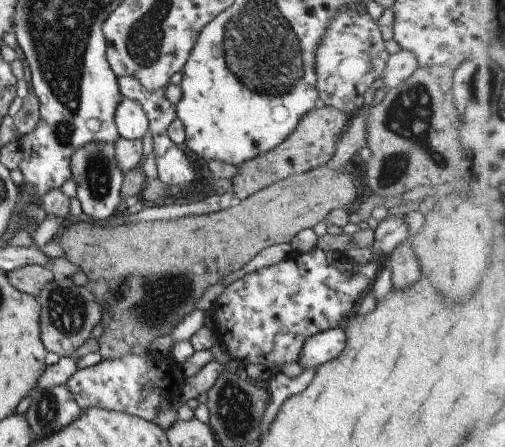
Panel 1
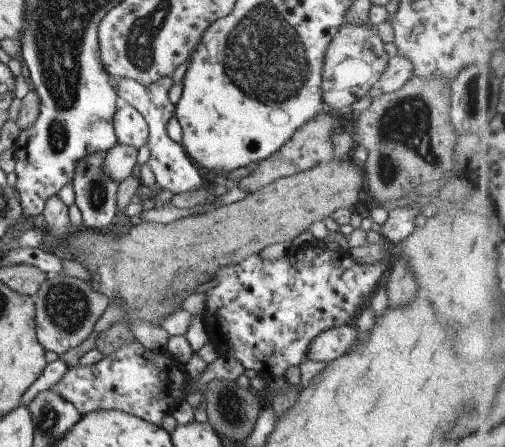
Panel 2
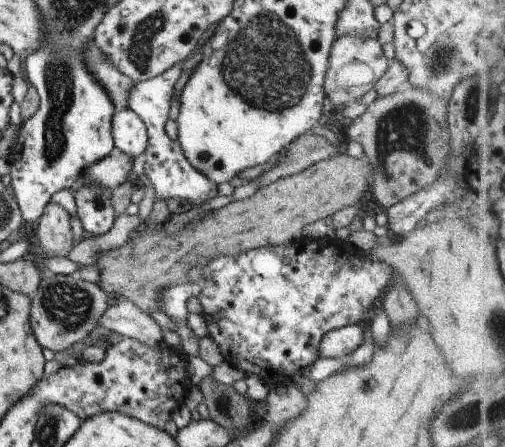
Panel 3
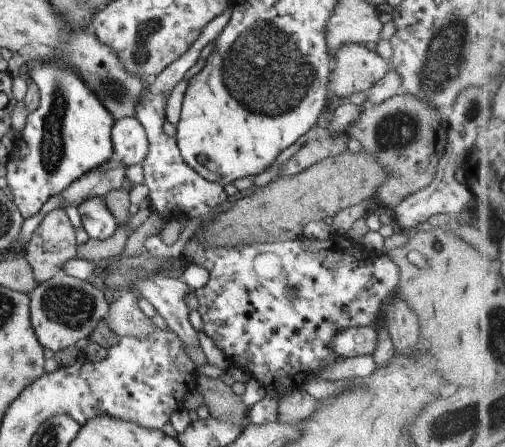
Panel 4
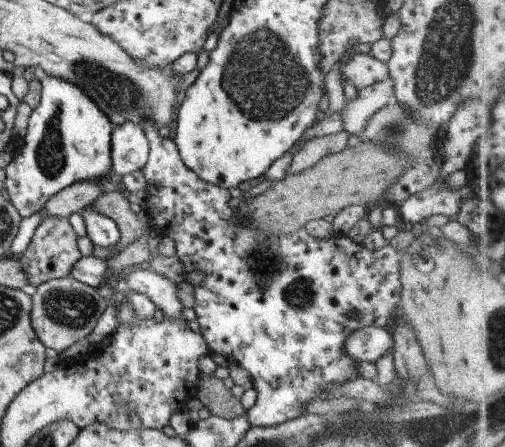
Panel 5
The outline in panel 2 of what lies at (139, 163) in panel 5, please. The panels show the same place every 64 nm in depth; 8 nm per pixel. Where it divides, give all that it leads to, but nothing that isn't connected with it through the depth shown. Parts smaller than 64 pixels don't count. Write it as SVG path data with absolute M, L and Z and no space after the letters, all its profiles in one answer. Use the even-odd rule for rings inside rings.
M132 104L115 112L113 124L118 143L134 146L145 153L149 126L144 116Z

